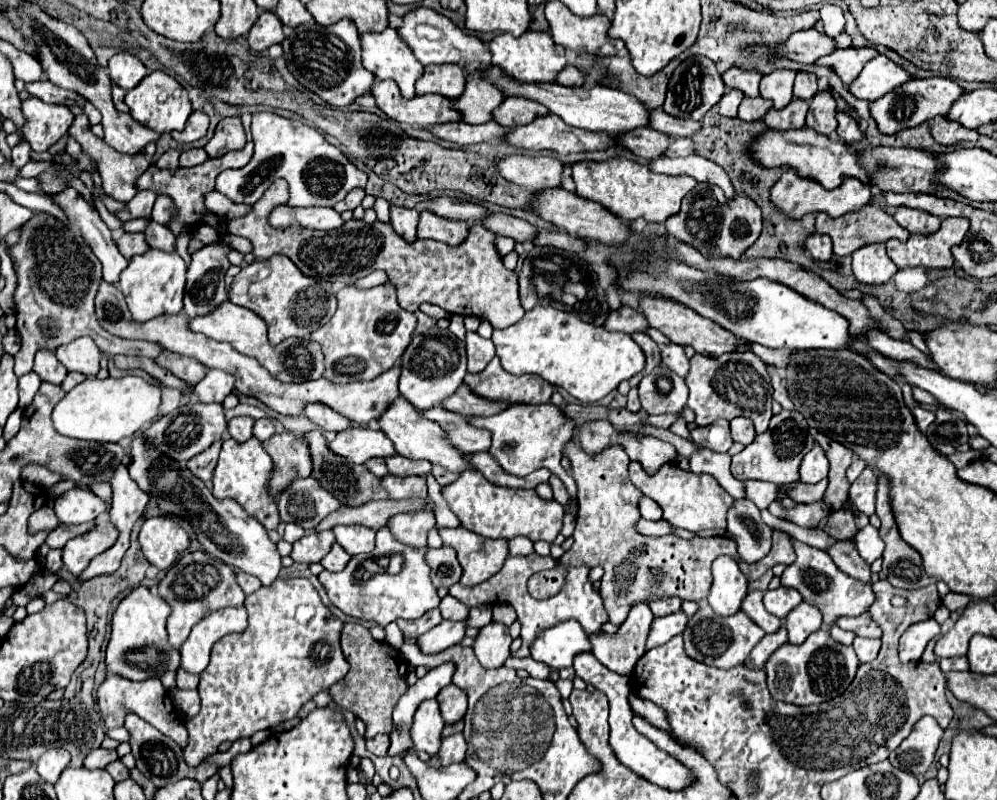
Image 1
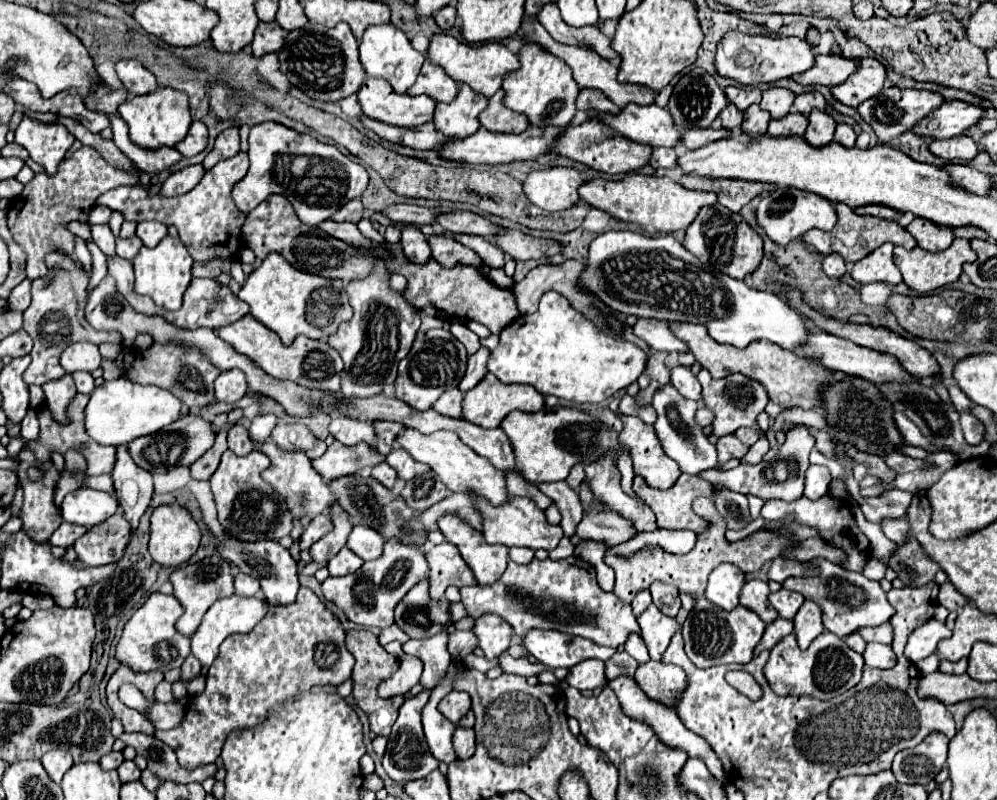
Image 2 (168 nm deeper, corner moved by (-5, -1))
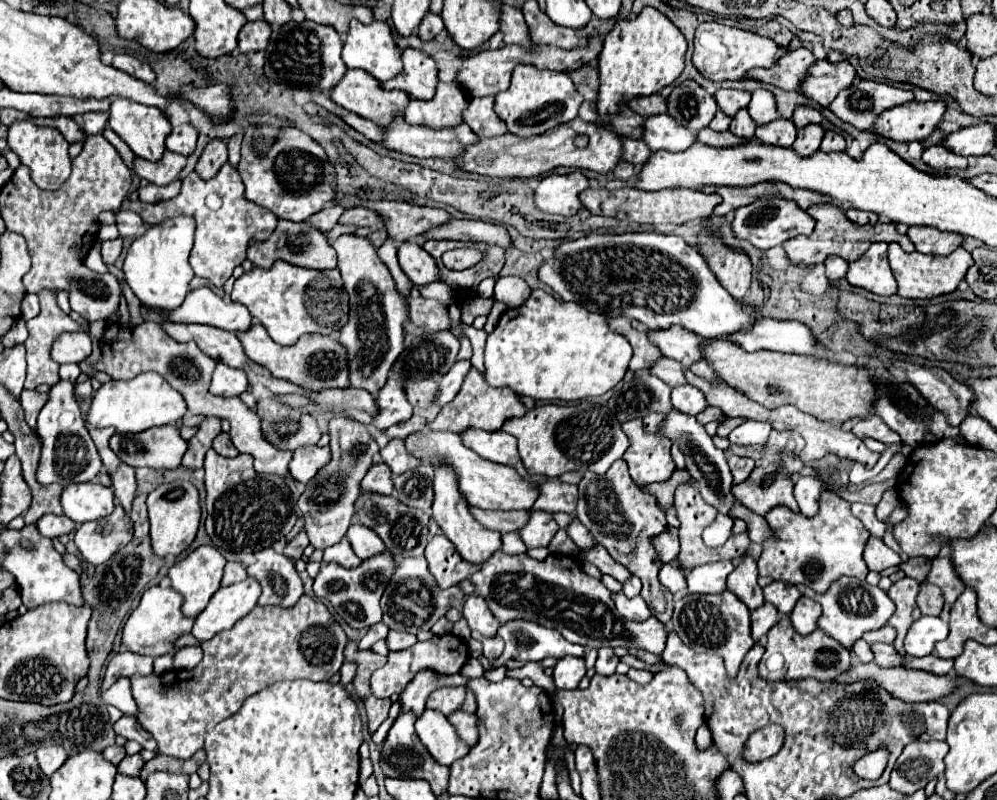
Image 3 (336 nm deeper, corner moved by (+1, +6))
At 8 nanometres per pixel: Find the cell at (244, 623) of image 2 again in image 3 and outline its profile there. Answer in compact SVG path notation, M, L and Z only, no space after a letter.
M247 577L237 585L221 587L205 607L201 615L197 615L193 623L193 637L199 641L209 641L223 629L231 629L241 617L245 617L255 605L261 595L261 585Z

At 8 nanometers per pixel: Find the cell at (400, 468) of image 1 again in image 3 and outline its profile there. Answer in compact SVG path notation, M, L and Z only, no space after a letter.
M391 439L381 451L381 457L383 461L389 465L389 469L395 473L395 475L401 475L405 471L411 471L411 469L417 469L421 465L421 461L417 457L413 457L405 445L403 445L403 439Z

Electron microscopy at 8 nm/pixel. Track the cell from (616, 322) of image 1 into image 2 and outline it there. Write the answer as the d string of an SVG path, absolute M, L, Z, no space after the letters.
M637 320L633 332L643 338L653 350L661 352L689 352L687 344L681 342L671 330L667 322L659 320Z

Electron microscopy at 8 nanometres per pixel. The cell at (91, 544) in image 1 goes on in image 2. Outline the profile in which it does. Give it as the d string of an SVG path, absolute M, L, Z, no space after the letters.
M115 512L109 520L87 530L77 542L75 552L85 566L105 566L119 562L131 538L131 526L123 512Z

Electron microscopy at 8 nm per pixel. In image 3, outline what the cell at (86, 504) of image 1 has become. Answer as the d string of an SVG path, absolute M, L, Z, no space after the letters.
M71 483L61 495L63 511L75 523L87 523L109 515L115 507L111 487L97 483Z

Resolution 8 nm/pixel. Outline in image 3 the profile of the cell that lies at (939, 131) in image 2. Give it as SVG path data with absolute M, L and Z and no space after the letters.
M911 101L881 113L873 131L893 141L923 141L939 127L945 111L945 101Z

